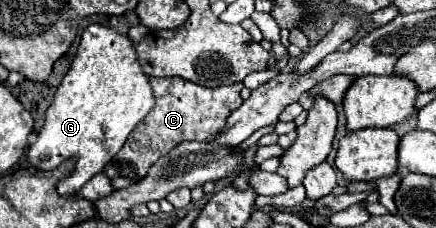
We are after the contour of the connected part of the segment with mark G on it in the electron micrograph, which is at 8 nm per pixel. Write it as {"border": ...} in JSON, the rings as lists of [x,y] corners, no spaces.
{"border":[[[91,24],[85,28],[77,56],[47,108],[45,126],[41,128],[37,142],[29,146],[29,162],[39,170],[53,170],[75,156],[75,172],[57,186],[61,196],[75,194],[123,148],[131,130],[153,110],[153,106],[155,96],[149,76],[143,72],[129,36],[101,24]]]}

